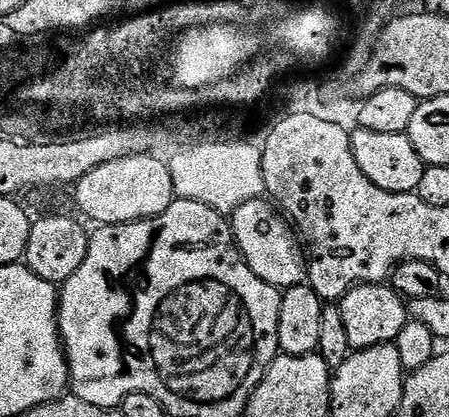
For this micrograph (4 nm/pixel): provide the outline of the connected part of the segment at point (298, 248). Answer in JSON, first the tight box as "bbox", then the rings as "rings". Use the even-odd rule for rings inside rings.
{"bbox":[229,199,308,289],"rings":[[[259,199],[244,203],[229,218],[234,242],[252,271],[266,283],[279,289],[303,284],[308,277],[308,258],[300,238],[289,220],[269,200]]]}

